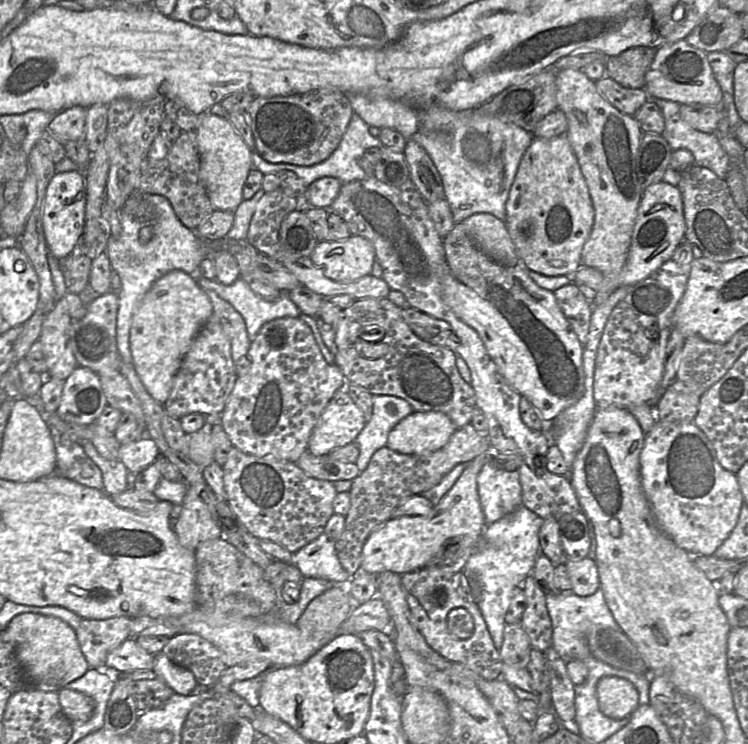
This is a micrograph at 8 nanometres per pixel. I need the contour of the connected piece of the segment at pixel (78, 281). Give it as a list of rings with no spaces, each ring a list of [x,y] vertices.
[[[74,250],[59,260],[59,268],[68,292],[78,295],[86,289],[90,279],[91,266],[92,258],[82,250]]]

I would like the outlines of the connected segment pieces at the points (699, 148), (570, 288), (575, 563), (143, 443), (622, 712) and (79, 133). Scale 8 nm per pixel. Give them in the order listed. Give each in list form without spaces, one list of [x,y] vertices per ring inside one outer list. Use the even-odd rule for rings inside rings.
[[[651,98],[661,109],[665,128],[661,135],[666,139],[672,151],[687,149],[694,156],[694,165],[713,171],[719,178],[725,179],[731,158],[722,148],[717,133],[705,133],[693,128],[680,116],[678,102],[661,98]]]
[[[575,283],[564,285],[553,293],[580,343],[584,345],[588,340],[593,303],[583,295]]]
[[[585,557],[574,560],[565,558],[564,563],[572,583],[572,592],[579,596],[590,596],[600,588],[600,578],[595,560]]]
[[[150,436],[120,444],[119,459],[129,472],[136,475],[151,465],[159,456],[159,450]]]
[[[602,677],[597,683],[596,690],[600,711],[611,719],[630,716],[640,704],[635,686],[620,677]]]
[[[73,106],[55,114],[47,130],[62,145],[72,140],[84,140],[87,108]]]

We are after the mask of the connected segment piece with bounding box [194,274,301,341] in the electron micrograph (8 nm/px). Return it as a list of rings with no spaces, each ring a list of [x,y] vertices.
[[[194,276],[203,290],[212,290],[219,297],[232,305],[244,319],[248,337],[253,341],[261,327],[274,319],[299,317],[301,311],[286,293],[273,301],[266,301],[255,294],[249,285],[238,278],[231,285],[224,285],[217,280]]]

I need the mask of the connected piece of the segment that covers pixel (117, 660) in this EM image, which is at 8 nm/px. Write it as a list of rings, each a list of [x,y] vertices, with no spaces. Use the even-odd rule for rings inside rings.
[[[129,638],[109,652],[105,666],[119,672],[149,671],[153,670],[154,655]]]

